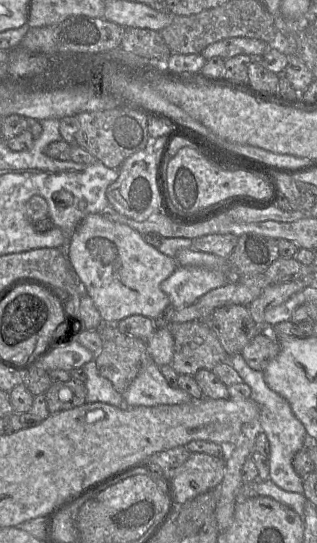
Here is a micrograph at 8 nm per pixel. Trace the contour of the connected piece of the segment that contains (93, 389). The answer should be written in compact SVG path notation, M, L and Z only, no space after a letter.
M95 360L87 362L82 368L86 373L87 403L104 402L116 407L122 404L123 395L116 391L112 383L99 373Z

